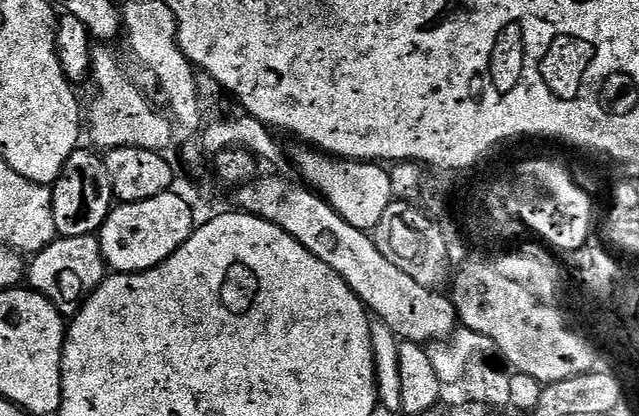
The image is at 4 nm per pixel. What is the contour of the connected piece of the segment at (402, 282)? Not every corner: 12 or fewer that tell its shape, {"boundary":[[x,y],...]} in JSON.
{"boundary":[[262,175],[237,208],[292,235],[402,341],[450,339],[420,287],[313,189]]}

